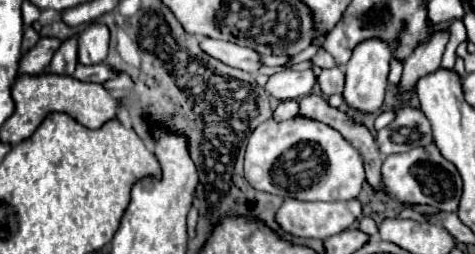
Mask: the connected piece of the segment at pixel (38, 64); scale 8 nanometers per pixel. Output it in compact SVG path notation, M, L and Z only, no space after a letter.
M43 37L43 39L39 39L39 43L35 45L35 49L23 53L19 71L27 73L27 75L39 75L49 65L53 53L61 47L61 43L63 41L55 39L55 37Z

